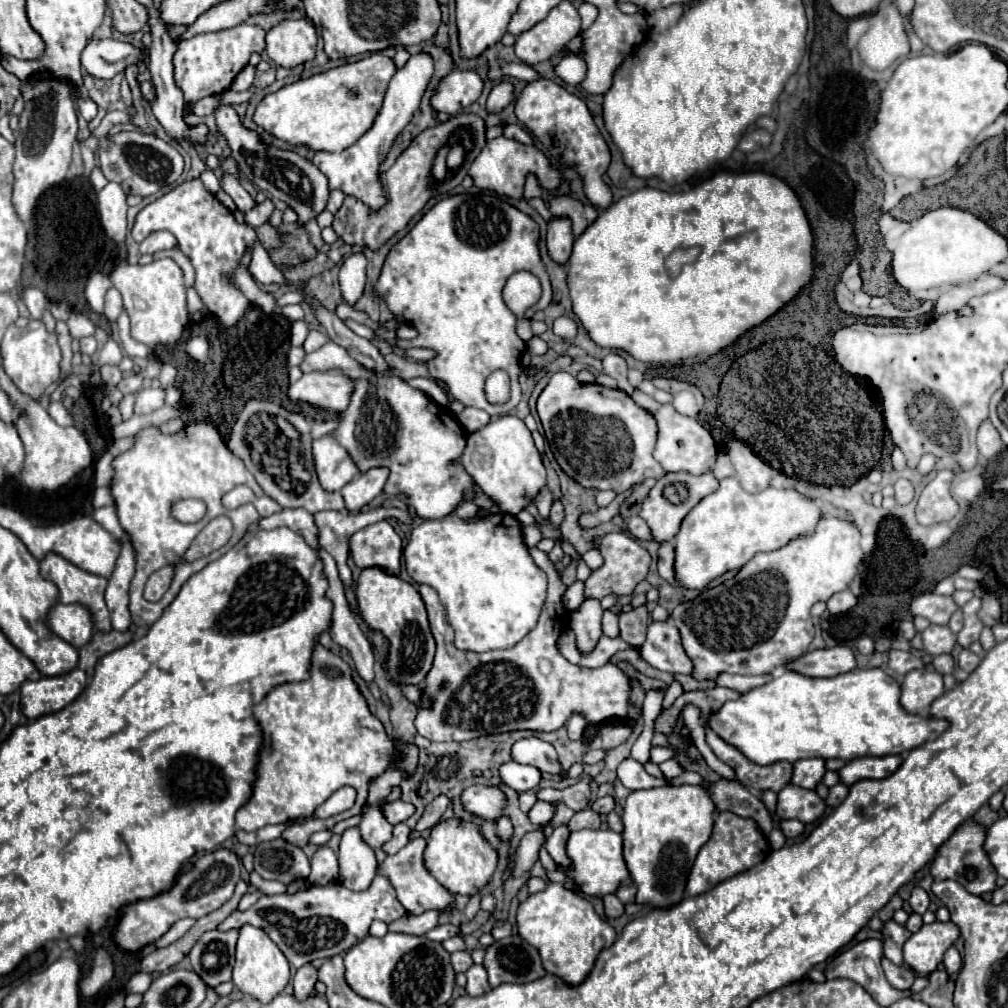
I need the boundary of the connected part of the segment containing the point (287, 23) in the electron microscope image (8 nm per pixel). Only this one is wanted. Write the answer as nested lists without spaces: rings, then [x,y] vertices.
[[[283,20],[267,32],[265,50],[277,66],[301,66],[315,58],[317,30],[309,20]]]

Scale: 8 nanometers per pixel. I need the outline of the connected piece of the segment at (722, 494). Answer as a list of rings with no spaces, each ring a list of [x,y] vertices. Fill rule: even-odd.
[[[723,478],[719,490],[705,496],[683,520],[679,534],[675,536],[675,574],[677,582],[685,588],[701,590],[711,580],[723,576],[729,570],[739,570],[745,566],[757,552],[771,552],[787,546],[799,536],[811,536],[815,524],[821,520],[821,508],[815,500],[799,494],[795,488],[765,488],[763,492],[749,494],[741,488],[737,478]]]

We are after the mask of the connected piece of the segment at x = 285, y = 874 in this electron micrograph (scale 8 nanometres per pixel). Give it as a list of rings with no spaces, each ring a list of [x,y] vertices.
[[[283,838],[263,842],[255,850],[255,872],[265,880],[291,884],[297,878],[309,876],[309,858],[305,852]]]

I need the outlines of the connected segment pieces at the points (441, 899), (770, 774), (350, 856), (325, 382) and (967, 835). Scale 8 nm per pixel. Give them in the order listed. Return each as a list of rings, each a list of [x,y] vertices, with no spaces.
[[[415,838],[415,840],[409,840],[407,846],[403,846],[397,854],[393,856],[387,856],[379,870],[389,876],[395,892],[397,892],[397,898],[399,902],[403,904],[403,908],[409,912],[409,914],[423,914],[427,910],[439,910],[439,912],[447,912],[451,910],[451,904],[455,902],[455,896],[443,888],[435,876],[429,872],[429,868],[425,866],[425,858],[423,858],[423,852],[425,852],[425,846],[427,846],[427,840],[425,838]]]
[[[705,724],[705,738],[707,744],[711,746],[711,750],[715,752],[715,756],[719,760],[723,760],[725,764],[729,764],[735,772],[739,782],[749,788],[751,792],[765,792],[765,790],[773,790],[779,792],[783,786],[789,784],[791,778],[791,762],[775,762],[769,766],[759,766],[755,762],[751,762],[749,758],[743,756],[741,750],[737,750],[735,746],[727,744],[723,738],[719,738],[709,724]]]
[[[359,828],[345,830],[339,846],[339,882],[345,888],[363,892],[363,888],[371,886],[375,874],[377,874],[375,854],[361,840]]]
[[[339,370],[331,372],[309,372],[289,386],[287,396],[295,402],[309,402],[313,406],[343,412],[351,402],[351,392],[355,390],[355,380]]]
[[[967,820],[963,822],[953,836],[939,848],[935,860],[929,866],[929,874],[937,880],[955,880],[959,884],[963,884],[971,894],[983,896],[987,892],[995,890],[995,882],[997,882],[997,872],[995,866],[991,864],[991,860],[987,860],[987,852],[983,852],[983,840],[987,836],[987,828],[979,822]]]

